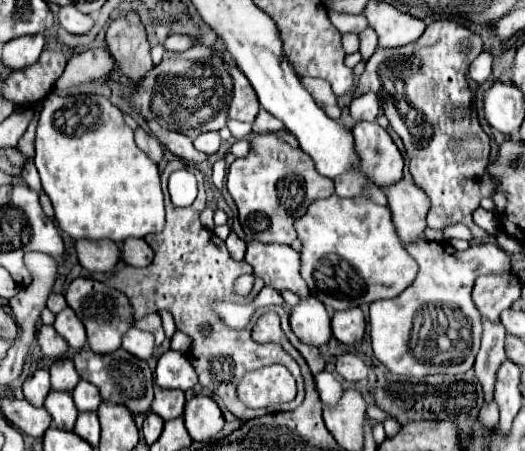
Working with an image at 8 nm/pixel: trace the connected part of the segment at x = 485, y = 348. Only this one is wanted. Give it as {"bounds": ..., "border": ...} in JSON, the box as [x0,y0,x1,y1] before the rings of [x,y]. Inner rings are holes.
{"bounds":[474,319,506,403],"border":[[[486,319],[482,323],[484,323],[482,345],[476,355],[474,369],[476,369],[476,377],[482,385],[482,391],[484,391],[484,401],[490,403],[494,397],[494,383],[496,383],[498,365],[502,365],[502,359],[506,359],[506,353],[504,353],[506,329],[500,323],[494,325]]]}

